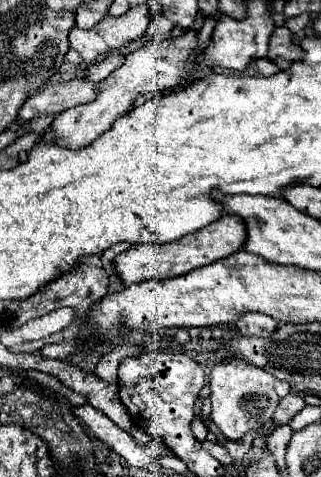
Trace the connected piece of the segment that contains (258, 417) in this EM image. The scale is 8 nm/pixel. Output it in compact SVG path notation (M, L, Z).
M229 356L219 360L209 376L211 384L211 418L217 424L217 428L225 434L229 440L241 438L251 428L267 422L273 418L273 412L283 396L289 394L289 384L277 380L275 376L267 374L265 370L253 366L247 360Z

